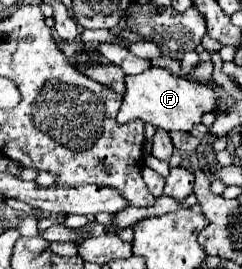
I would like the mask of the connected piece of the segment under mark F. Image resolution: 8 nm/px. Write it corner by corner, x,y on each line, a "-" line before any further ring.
151,67
141,75
125,77
125,95
123,95
121,109
117,113
117,123
123,125
129,121
141,119
165,131
173,131
173,129
191,131
191,127
201,121
203,113
215,111
215,99
217,99
217,93
211,85
175,77
163,67

